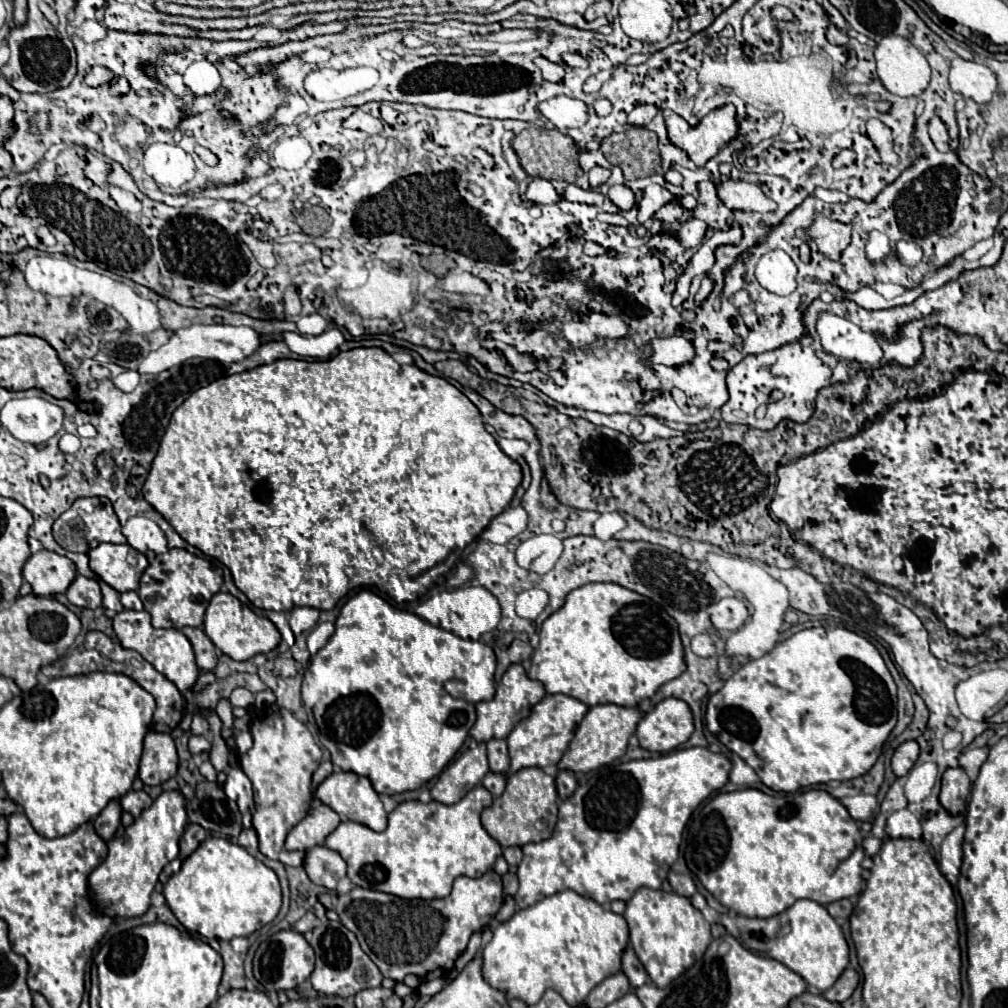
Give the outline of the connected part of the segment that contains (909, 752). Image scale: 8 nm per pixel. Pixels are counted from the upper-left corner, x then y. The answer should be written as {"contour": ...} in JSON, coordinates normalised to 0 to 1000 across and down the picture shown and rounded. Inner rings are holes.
{"contour":[[[900,734],[896,736],[888,748],[886,748],[886,754],[884,754],[884,762],[888,766],[888,770],[898,770],[906,758],[910,756],[912,752],[912,738],[908,734]]]}

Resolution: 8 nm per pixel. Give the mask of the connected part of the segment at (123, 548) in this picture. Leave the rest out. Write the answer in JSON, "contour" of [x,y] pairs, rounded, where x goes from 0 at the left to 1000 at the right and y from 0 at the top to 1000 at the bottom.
{"contour":[[[98,540],[88,546],[90,565],[116,587],[136,585],[144,567],[146,554],[128,540]]]}

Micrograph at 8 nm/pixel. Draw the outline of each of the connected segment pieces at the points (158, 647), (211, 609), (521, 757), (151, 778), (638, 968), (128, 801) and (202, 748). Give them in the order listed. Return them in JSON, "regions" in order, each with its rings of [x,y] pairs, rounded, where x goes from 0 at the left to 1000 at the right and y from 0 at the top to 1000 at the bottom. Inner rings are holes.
{"regions":[[[[122,605],[114,611],[114,629],[120,637],[122,643],[134,645],[138,647],[148,659],[152,659],[164,673],[168,673],[180,688],[189,687],[195,671],[197,671],[197,663],[193,657],[193,649],[191,649],[191,641],[186,635],[186,631],[180,625],[168,623],[168,625],[156,625],[150,619],[150,611],[146,605]]],[[[215,587],[203,607],[203,617],[201,623],[205,627],[205,631],[209,633],[209,637],[227,653],[231,655],[247,655],[253,649],[265,649],[271,643],[275,643],[275,639],[279,637],[279,629],[275,625],[275,621],[263,613],[263,611],[255,611],[247,601],[239,599],[231,589],[227,587]]],[[[543,688],[539,694],[535,694],[523,712],[519,712],[505,728],[503,738],[505,738],[505,748],[507,748],[507,766],[513,766],[517,762],[525,760],[551,760],[557,750],[561,748],[570,722],[578,714],[580,706],[584,700],[580,700],[576,694],[561,690],[561,688]],[[568,716],[568,720],[564,720]]],[[[148,726],[138,756],[138,772],[142,778],[156,780],[176,768],[176,744],[170,728]]],[[[622,938],[622,940],[618,942],[616,962],[622,966],[626,978],[630,978],[630,980],[632,980],[632,978],[638,978],[638,976],[642,974],[642,964],[640,964],[638,956],[634,954],[634,950],[632,950],[632,946],[628,944],[626,938]]],[[[130,784],[130,786],[126,786],[118,796],[120,796],[120,800],[122,800],[124,806],[128,806],[132,812],[136,812],[144,802],[148,802],[148,798],[150,798],[152,794],[150,794],[148,788],[142,786],[142,784],[138,784],[138,786]]],[[[188,730],[188,746],[189,748],[199,748],[199,746],[205,746],[209,742],[207,734],[201,732],[201,730]]]]}

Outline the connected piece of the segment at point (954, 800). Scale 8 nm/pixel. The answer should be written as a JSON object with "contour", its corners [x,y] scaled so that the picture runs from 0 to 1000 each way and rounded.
{"contour":[[[939,762],[936,766],[932,794],[939,806],[943,808],[955,806],[961,786],[963,786],[963,774],[955,762]]]}

